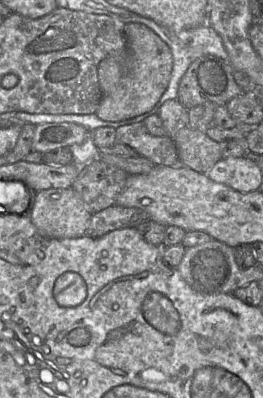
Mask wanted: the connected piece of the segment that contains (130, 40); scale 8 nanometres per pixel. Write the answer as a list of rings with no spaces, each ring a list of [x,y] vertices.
[[[127,23],[125,57],[107,57],[98,65],[102,99],[95,114],[104,121],[118,122],[150,111],[168,87],[173,67],[168,45],[151,29],[140,23]]]

